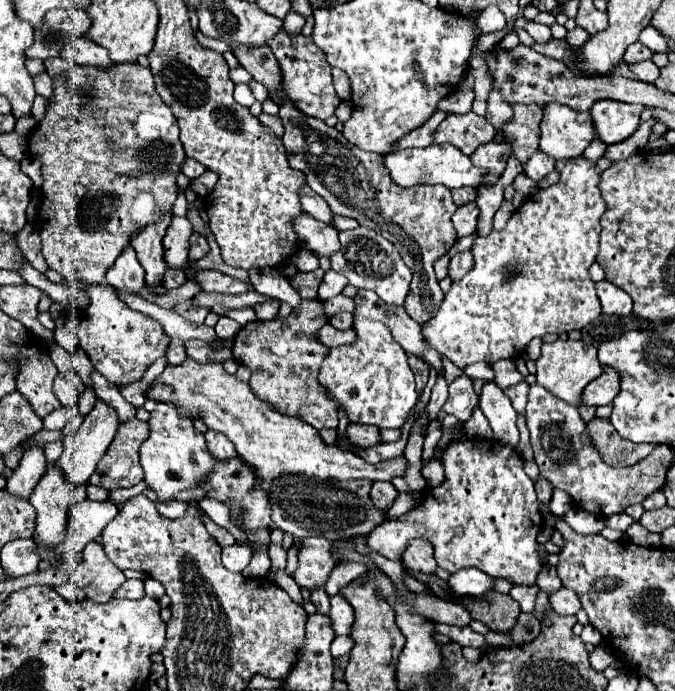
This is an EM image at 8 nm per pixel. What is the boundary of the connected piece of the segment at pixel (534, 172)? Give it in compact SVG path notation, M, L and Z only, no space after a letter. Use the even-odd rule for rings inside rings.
M536 151L536 153L528 159L528 163L524 165L524 173L526 173L528 177L532 177L534 181L540 181L540 179L544 179L550 171L554 171L554 165L556 165L554 157L548 157L546 153Z

